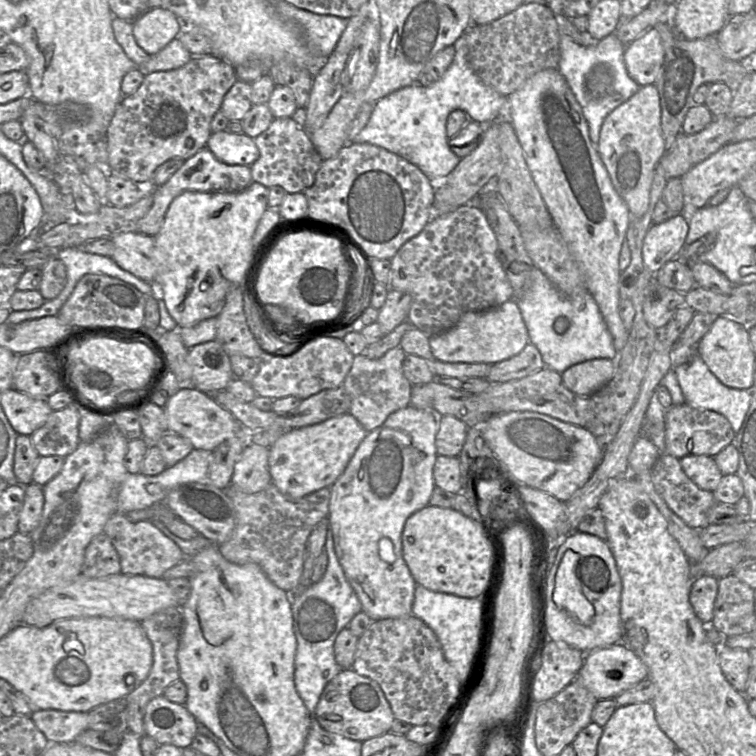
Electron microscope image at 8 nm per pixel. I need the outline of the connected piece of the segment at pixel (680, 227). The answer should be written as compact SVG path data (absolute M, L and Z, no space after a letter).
M682 214L650 226L644 238L642 255L653 277L666 262L679 257L688 231L689 222Z

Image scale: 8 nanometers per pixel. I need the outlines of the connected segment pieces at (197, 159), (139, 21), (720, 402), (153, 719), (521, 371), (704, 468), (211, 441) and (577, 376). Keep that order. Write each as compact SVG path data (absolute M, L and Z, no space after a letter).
M206 147L185 160L182 166L162 185L152 189L153 203L146 215L134 226L134 231L155 236L161 229L172 200L184 191L239 192L252 183L250 166L228 165L218 160Z
M167 8L147 10L132 21L136 43L148 54L162 50L185 29L177 16Z
M695 355L688 363L673 368L685 403L695 409L711 410L722 414L736 434L744 421L751 403L751 391L723 385L708 369L703 360Z
M164 695L147 704L144 727L146 734L159 745L169 744L180 749L190 747L198 734L198 723L186 706L171 702Z
M529 341L517 355L493 364L486 379L491 384L521 379L545 366L538 348Z
M690 455L679 461L686 476L700 489L713 492L717 488L723 475L713 457Z
M181 387L162 407L166 417L167 432L176 433L188 439L194 448L214 451L223 441L235 435L240 423L212 396L195 387Z
M617 357L596 358L567 368L562 375L564 385L573 393L590 397L612 379L617 368Z

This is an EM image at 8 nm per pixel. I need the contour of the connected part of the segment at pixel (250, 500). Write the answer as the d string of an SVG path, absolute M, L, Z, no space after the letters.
M272 483L254 494L244 493L231 485L226 492L233 502L236 522L230 538L219 545L221 555L234 564L257 564L278 588L290 594L295 592L303 572L309 535L321 520L328 518L330 487L298 499L281 493Z

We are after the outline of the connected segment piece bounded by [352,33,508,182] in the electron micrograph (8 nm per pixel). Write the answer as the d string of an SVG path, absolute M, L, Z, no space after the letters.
M465 33L453 46L453 62L437 82L429 86L406 86L377 101L368 123L352 142L384 148L416 165L431 181L443 181L461 160L448 145L446 123L449 114L462 110L470 120L487 125L508 113L508 97L484 84L470 67Z

